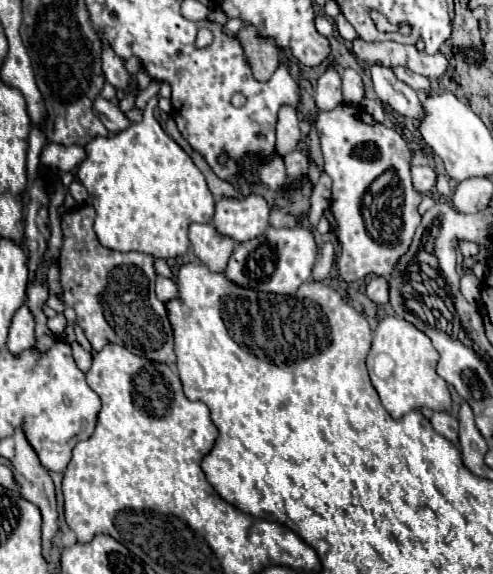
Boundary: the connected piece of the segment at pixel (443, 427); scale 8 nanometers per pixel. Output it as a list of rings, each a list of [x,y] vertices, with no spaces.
[[[436,411],[432,415],[430,423],[442,437],[446,437],[450,443],[454,443],[458,447],[458,419],[456,417],[452,417],[446,411]]]

